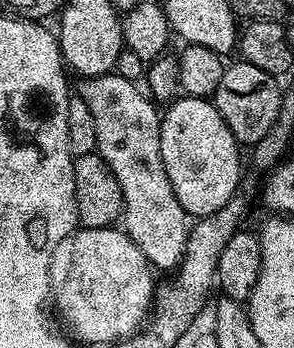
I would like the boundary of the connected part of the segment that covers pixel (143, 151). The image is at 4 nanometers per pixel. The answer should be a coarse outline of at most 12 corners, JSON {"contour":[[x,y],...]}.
{"contour":[[114,71],[79,82],[96,152],[122,187],[122,228],[175,270],[190,218],[166,163],[161,110]]}

